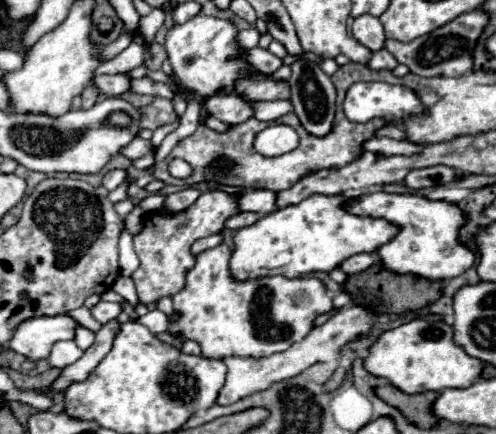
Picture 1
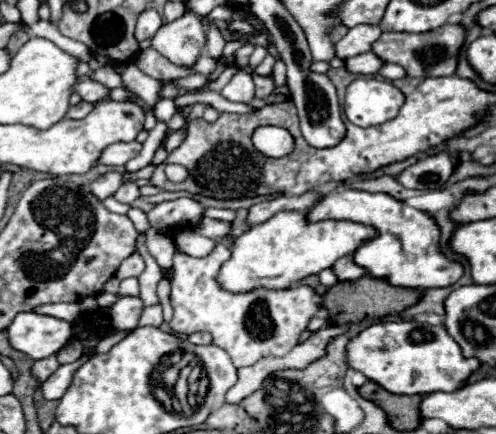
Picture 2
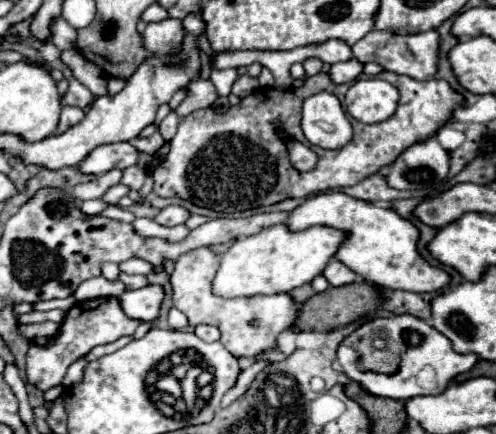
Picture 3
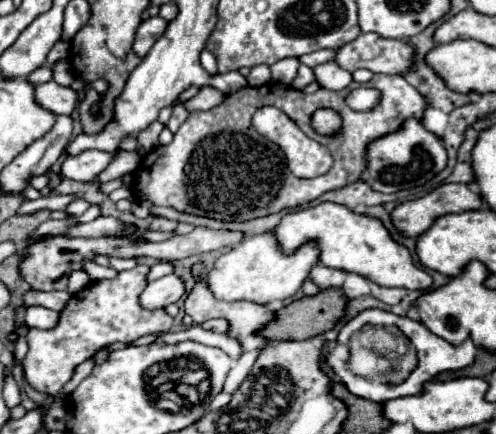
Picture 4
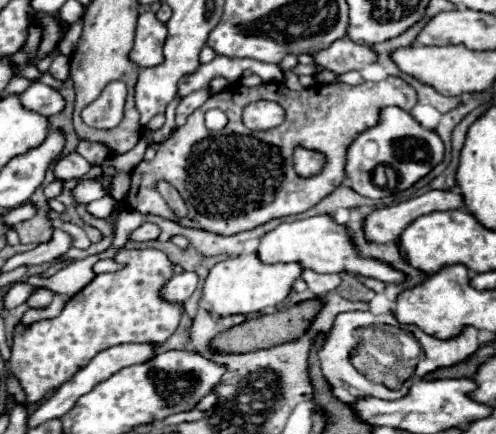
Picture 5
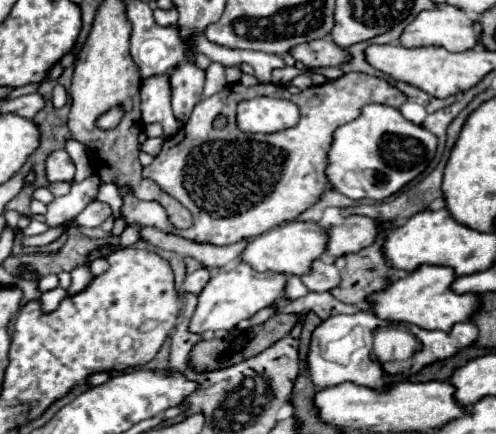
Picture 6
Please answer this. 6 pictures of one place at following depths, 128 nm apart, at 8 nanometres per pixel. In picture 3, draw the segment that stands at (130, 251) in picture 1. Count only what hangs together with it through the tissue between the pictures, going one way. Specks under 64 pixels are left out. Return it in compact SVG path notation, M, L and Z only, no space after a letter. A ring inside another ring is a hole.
M132 258L132 260L126 260L120 264L120 270L126 272L126 274L150 274L152 266L146 262L146 260L140 260L140 258Z

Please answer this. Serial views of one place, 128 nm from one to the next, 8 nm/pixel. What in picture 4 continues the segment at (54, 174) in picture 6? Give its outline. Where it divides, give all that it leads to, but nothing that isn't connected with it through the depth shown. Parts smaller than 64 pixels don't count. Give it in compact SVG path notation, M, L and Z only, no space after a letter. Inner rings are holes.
M88 150L80 156L68 156L62 162L62 174L70 180L78 182L90 182L98 178L98 174L114 160L118 152L102 152L102 150Z

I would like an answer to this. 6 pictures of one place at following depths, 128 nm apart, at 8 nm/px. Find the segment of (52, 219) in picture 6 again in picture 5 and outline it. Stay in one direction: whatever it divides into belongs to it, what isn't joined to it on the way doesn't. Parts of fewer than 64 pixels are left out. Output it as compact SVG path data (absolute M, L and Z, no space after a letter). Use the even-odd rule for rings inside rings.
M80 184L80 186L76 186L76 188L72 190L72 194L74 194L74 200L76 200L76 202L80 202L80 204L88 204L88 202L92 202L92 200L102 198L106 192L104 192L102 186Z

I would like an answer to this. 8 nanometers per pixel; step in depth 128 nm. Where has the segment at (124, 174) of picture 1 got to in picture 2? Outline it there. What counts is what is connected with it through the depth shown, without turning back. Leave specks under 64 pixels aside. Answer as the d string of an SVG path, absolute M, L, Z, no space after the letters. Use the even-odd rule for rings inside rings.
M110 170L110 172L106 172L104 176L100 176L92 182L92 194L96 198L104 200L104 198L112 196L118 190L120 184L122 184L122 174L116 172L116 170Z

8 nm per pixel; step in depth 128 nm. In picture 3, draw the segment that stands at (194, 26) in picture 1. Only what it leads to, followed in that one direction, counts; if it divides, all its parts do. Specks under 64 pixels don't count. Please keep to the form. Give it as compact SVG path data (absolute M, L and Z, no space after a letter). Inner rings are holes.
M166 18L158 24L148 24L144 32L144 46L152 54L170 56L180 52L184 40L184 26L182 20Z

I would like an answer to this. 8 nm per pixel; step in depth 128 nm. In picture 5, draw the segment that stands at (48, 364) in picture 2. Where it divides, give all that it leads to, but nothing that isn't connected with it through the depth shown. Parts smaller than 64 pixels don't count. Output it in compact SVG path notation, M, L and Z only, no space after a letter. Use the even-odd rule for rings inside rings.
M120 250L116 260L124 262L126 268L94 276L56 318L40 320L30 328L16 326L8 370L20 380L28 404L38 402L50 388L68 382L88 366L96 352L130 342L162 344L178 328L180 308L158 296L158 290L172 276L170 260L158 250Z

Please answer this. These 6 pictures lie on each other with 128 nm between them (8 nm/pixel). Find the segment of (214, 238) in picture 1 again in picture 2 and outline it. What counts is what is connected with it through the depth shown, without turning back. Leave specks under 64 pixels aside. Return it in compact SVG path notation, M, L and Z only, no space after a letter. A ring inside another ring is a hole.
M180 230L174 238L178 242L180 252L184 252L188 256L194 256L194 258L208 256L212 252L212 248L216 246L216 240L200 236L196 230Z

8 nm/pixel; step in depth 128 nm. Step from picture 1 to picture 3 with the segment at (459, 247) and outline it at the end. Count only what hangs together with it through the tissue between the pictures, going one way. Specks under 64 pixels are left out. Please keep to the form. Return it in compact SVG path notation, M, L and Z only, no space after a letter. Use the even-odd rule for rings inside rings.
M344 192L314 194L306 198L302 206L292 210L292 216L288 218L288 226L294 232L298 232L316 224L332 226L348 234L348 238L342 242L342 246L336 252L336 260L340 260L350 270L360 274L366 282L378 288L408 290L408 292L436 292L448 286L452 280L452 276L446 270L428 264L420 256L420 252L416 250L420 230L392 208L380 208L368 200L352 198Z

